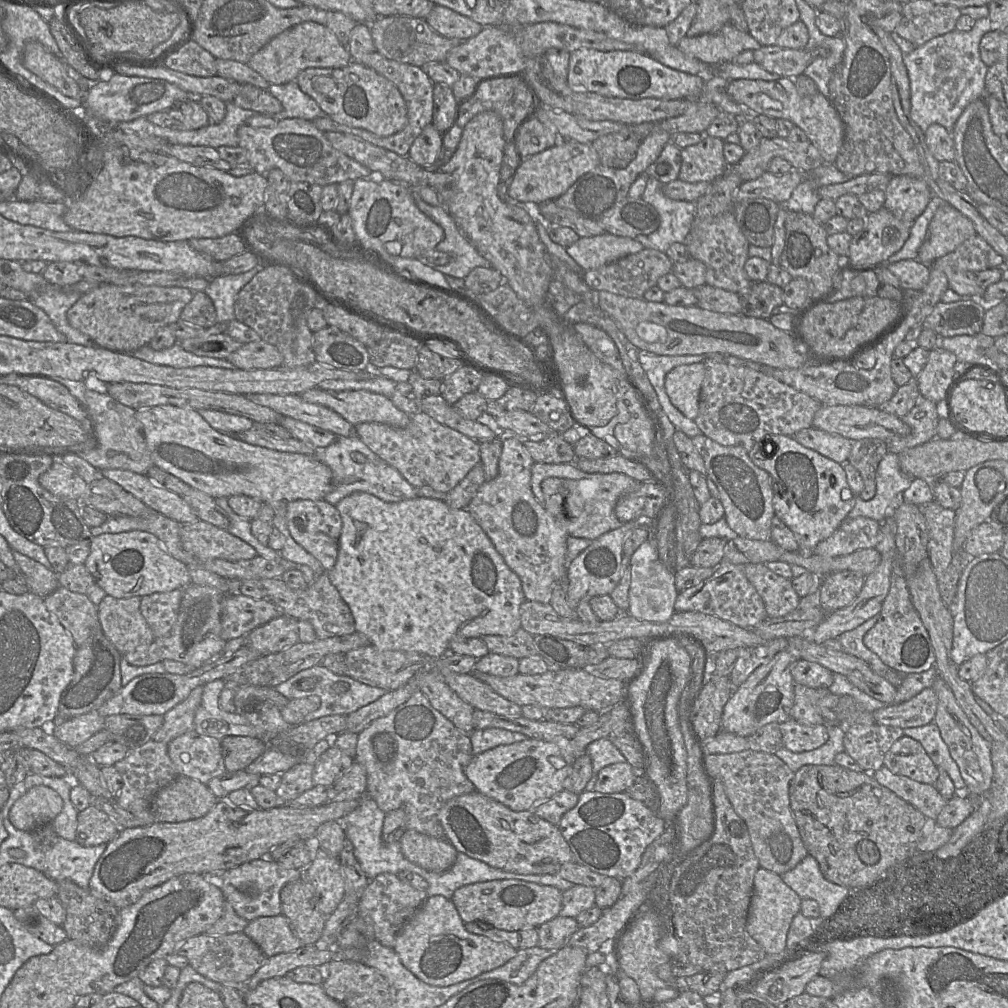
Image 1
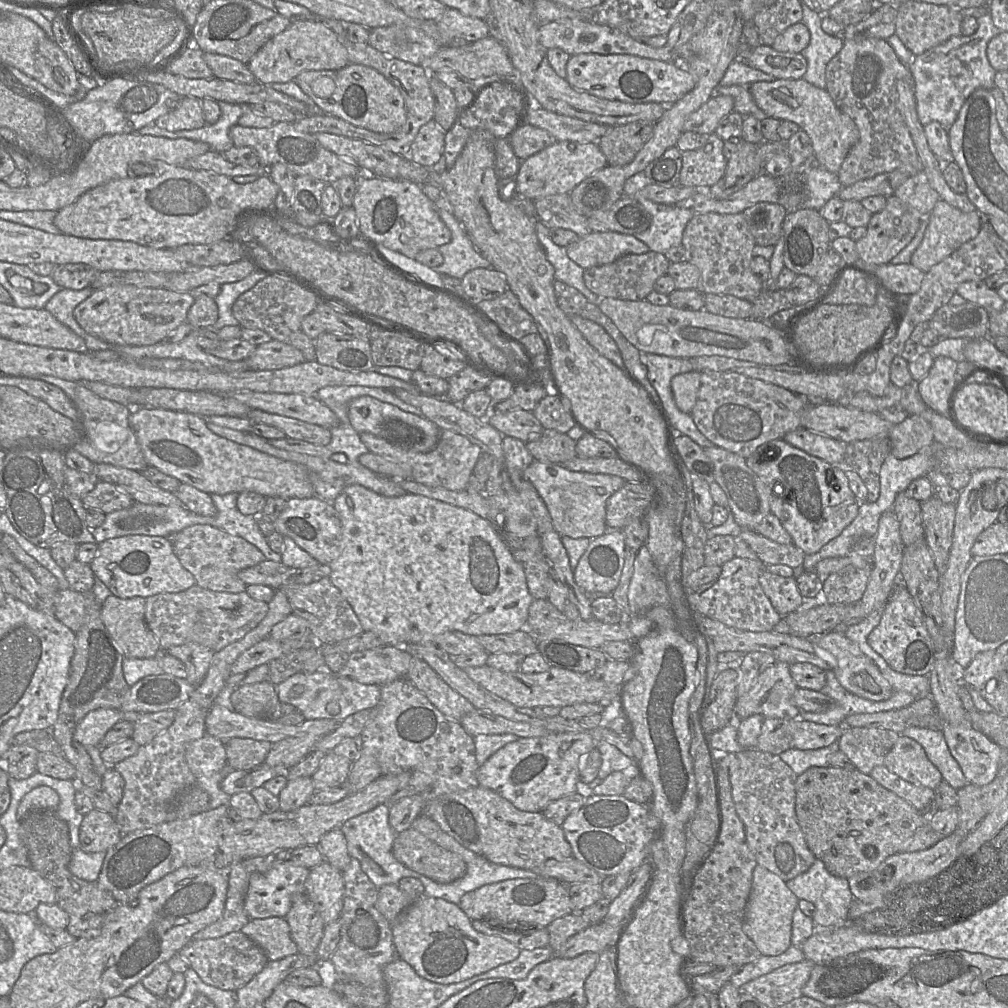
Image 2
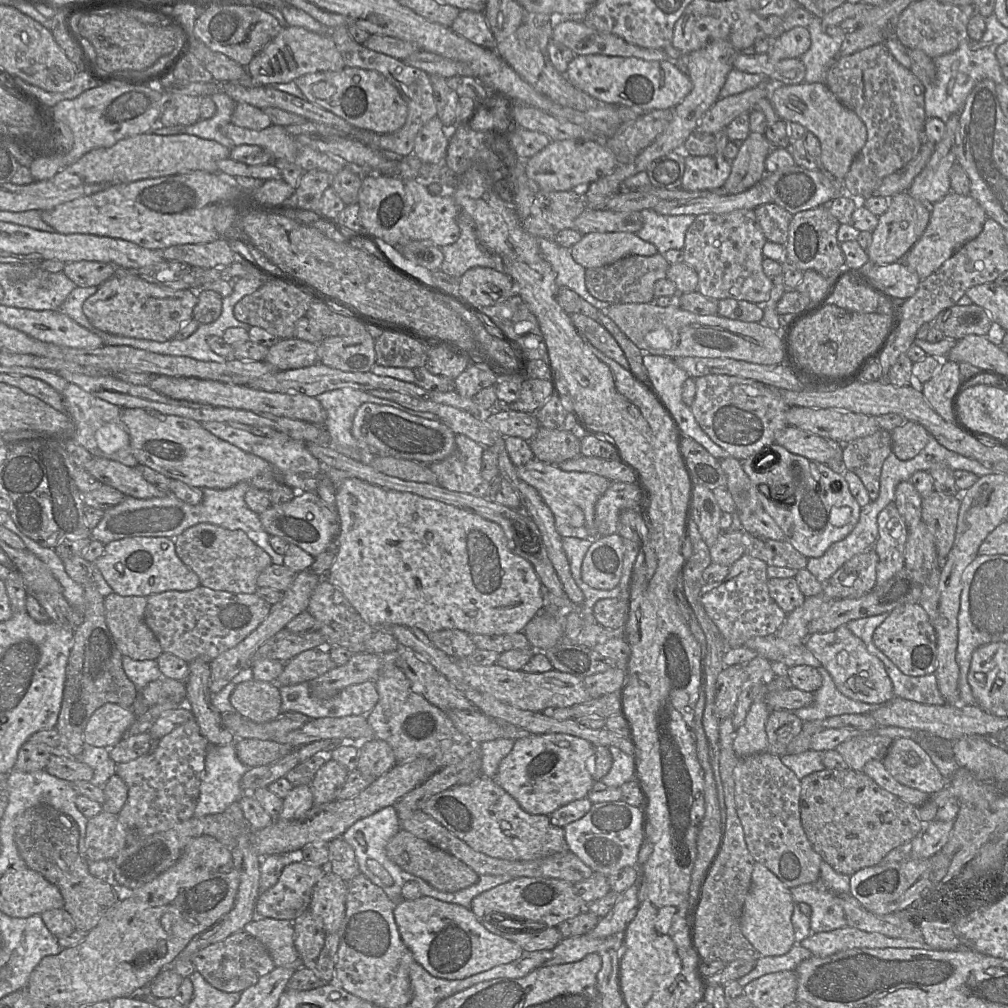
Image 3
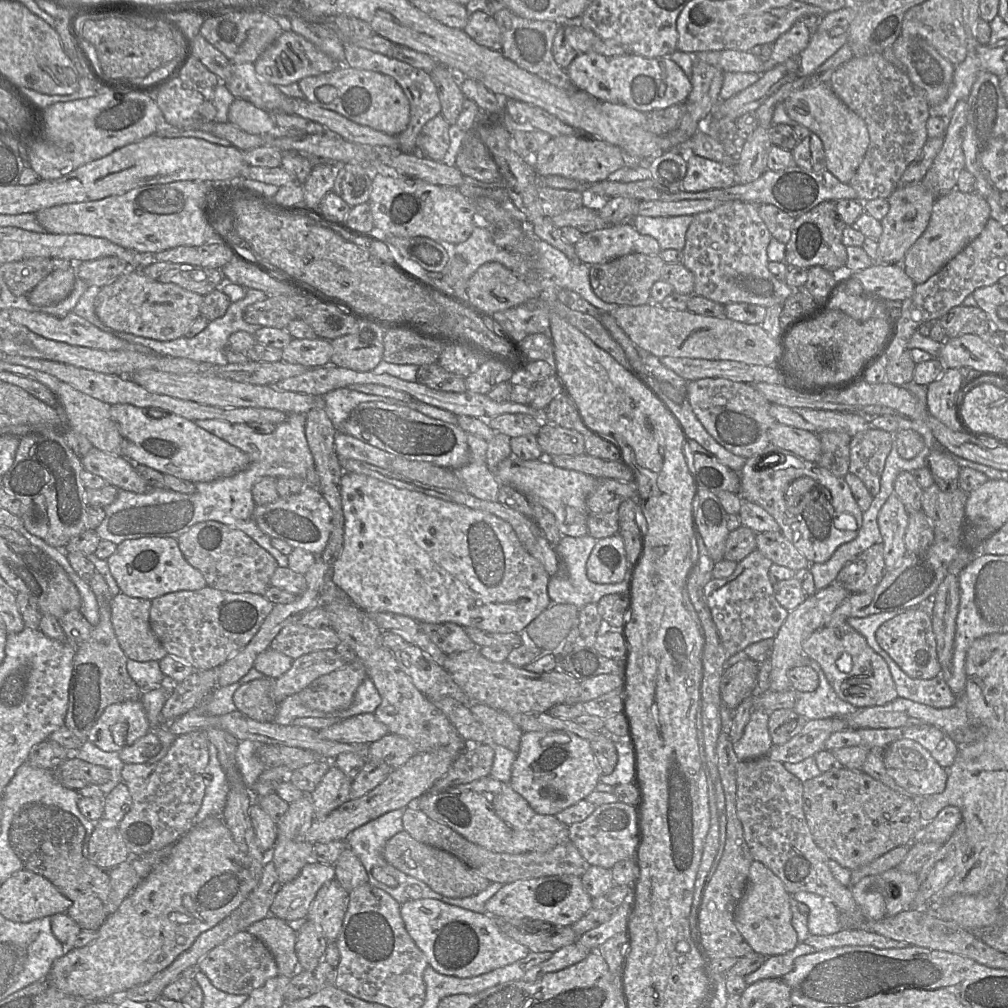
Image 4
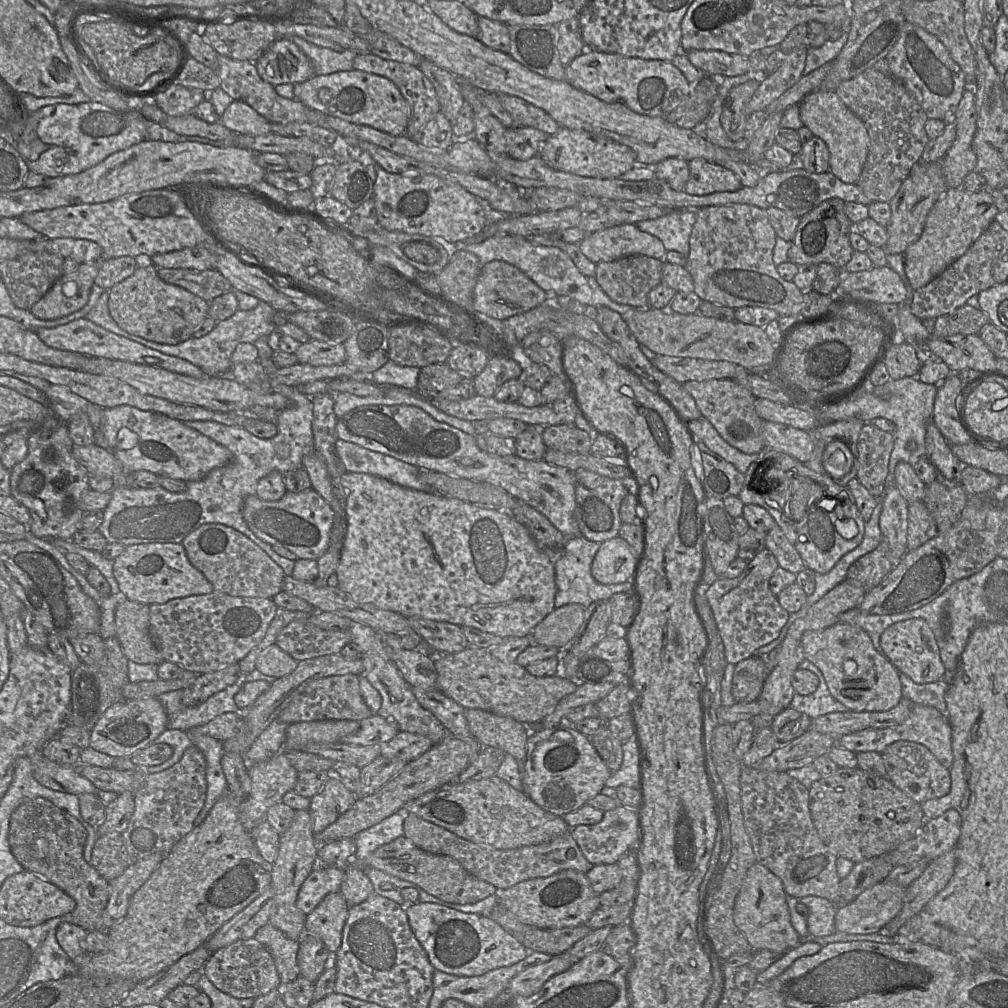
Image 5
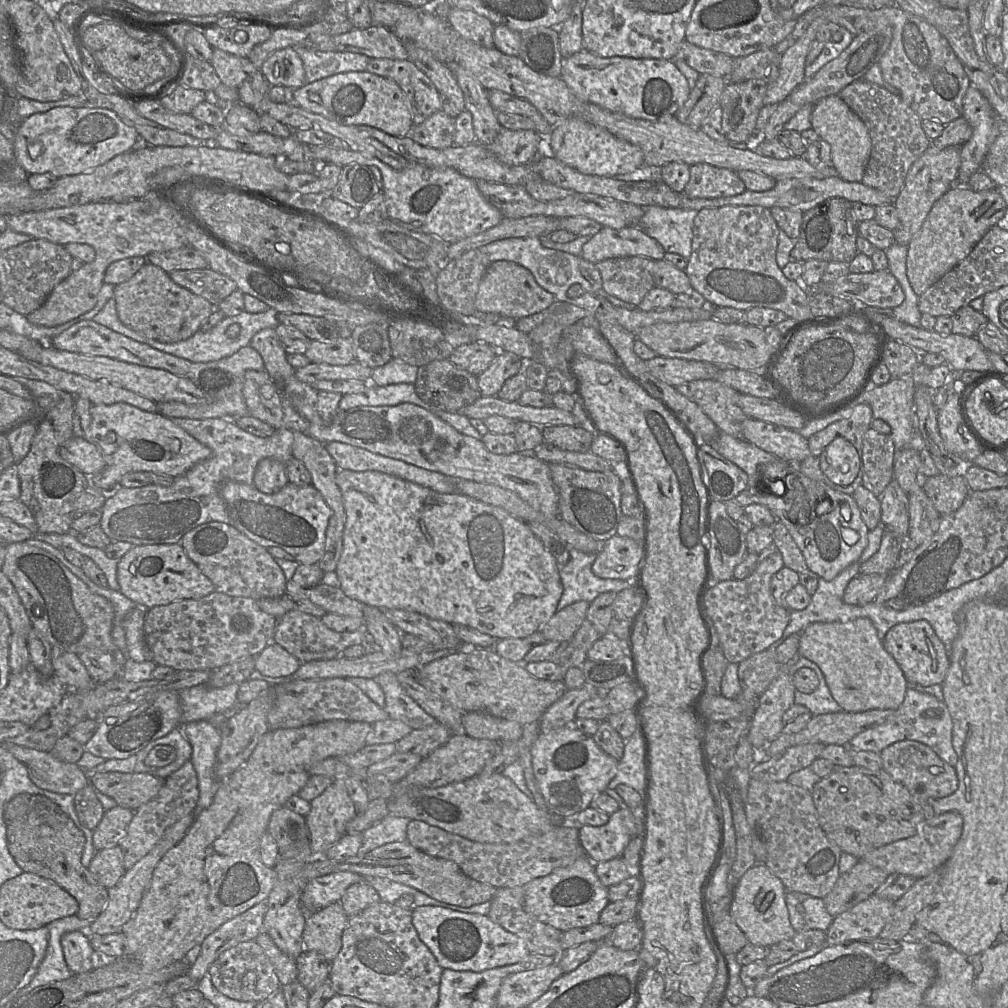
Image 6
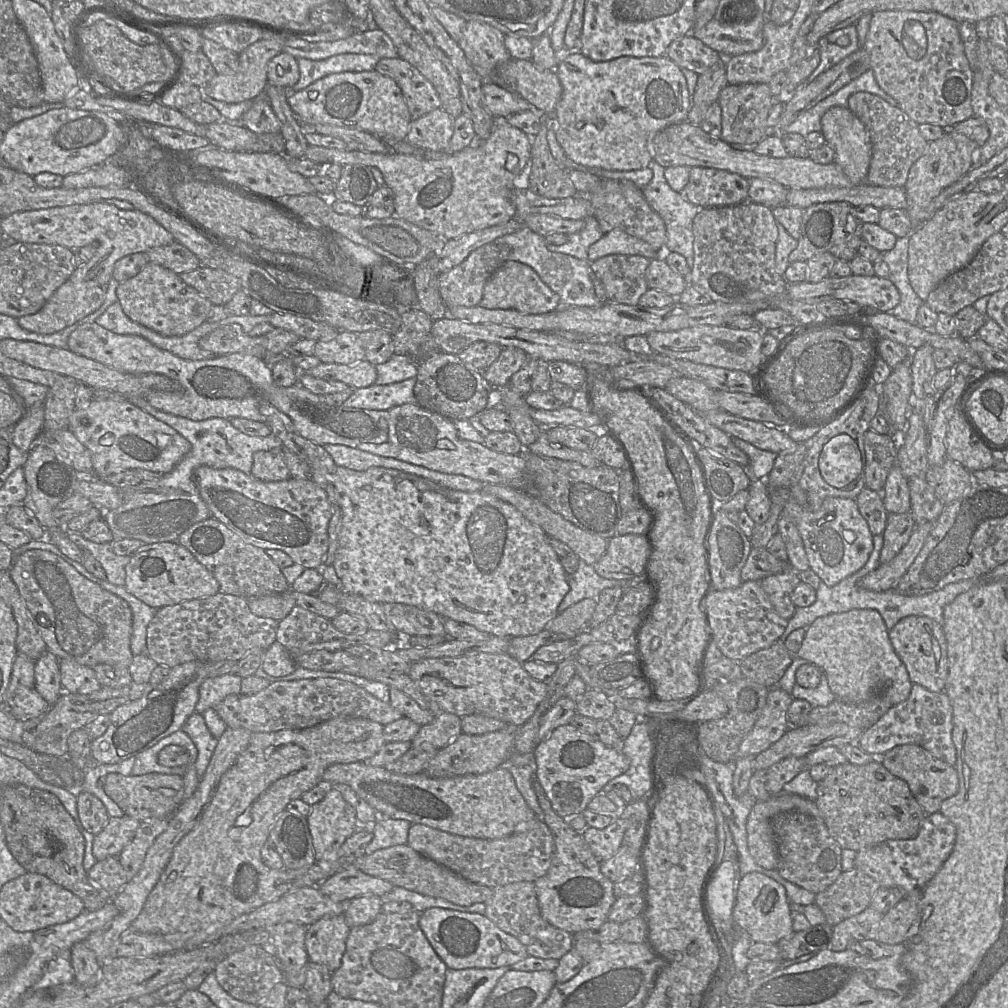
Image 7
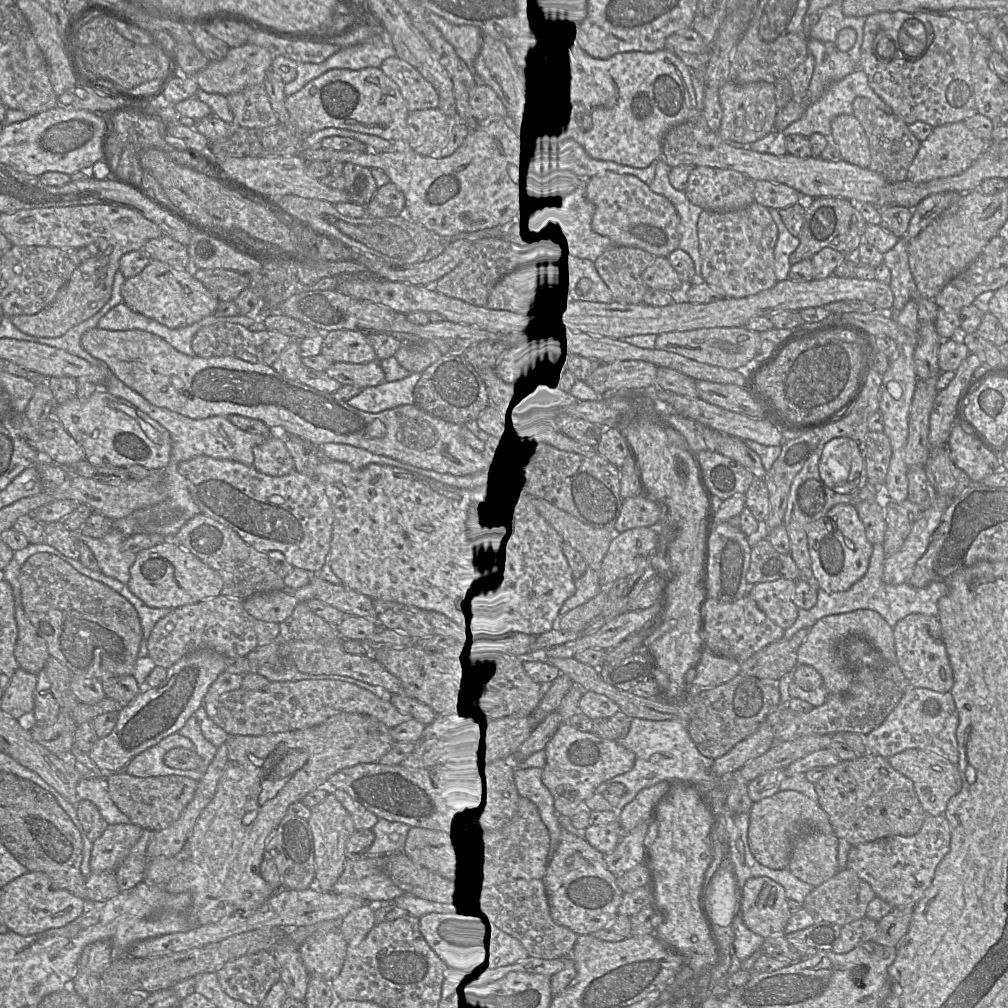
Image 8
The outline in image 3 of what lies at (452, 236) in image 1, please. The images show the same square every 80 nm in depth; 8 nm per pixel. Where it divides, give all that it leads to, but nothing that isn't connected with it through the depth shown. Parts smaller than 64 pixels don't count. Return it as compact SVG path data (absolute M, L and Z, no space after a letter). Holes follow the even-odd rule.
M460 210L457 223L460 229L458 240L440 247L444 255L440 270L457 279L467 270L478 266L506 273L502 259L479 245L472 218Z

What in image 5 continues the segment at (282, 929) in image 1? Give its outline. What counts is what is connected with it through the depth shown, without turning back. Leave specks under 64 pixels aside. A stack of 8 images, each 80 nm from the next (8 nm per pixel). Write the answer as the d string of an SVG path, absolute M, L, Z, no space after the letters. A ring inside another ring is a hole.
M270 923L260 927L254 938L272 955L282 985L289 984L300 976L297 963L299 941L288 938Z

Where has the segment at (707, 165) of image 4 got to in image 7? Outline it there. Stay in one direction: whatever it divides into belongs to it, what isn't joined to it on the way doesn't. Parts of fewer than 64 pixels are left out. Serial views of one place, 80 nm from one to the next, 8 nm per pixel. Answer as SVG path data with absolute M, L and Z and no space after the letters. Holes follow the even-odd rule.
M690 167L690 175L683 189L685 198L703 208L734 206L748 200L748 179L726 170L708 167Z

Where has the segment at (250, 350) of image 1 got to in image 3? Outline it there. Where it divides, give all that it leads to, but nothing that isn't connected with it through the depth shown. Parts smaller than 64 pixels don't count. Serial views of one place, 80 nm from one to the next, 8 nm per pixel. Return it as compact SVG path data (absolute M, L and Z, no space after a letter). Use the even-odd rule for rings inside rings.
M298 338L281 339L268 348L265 361L277 370L299 369L318 362L318 344Z

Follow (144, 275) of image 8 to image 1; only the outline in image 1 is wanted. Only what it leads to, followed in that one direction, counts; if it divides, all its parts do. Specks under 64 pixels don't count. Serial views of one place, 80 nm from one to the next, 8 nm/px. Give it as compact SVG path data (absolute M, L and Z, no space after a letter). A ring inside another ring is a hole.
M102 284L81 296L68 310L67 320L95 346L132 353L148 345L159 328L180 320L183 308L193 295L194 292L185 287Z

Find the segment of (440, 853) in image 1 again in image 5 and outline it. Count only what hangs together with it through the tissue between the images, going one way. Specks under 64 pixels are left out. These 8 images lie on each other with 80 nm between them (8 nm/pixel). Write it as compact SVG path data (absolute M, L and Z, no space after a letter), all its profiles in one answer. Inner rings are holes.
M404 835L377 848L363 861L363 865L412 882L430 895L454 904L476 903L497 891L494 885L482 881L467 872L454 858L428 853L418 848Z

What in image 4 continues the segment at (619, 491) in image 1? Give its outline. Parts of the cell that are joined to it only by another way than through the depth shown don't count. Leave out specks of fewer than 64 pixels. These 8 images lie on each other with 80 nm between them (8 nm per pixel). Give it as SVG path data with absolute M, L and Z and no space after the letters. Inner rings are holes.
M512 454L498 465L493 474L501 485L514 488L529 501L540 504L552 513L562 536L578 538L588 535L586 499L595 489L597 478L558 468L548 459L527 461Z

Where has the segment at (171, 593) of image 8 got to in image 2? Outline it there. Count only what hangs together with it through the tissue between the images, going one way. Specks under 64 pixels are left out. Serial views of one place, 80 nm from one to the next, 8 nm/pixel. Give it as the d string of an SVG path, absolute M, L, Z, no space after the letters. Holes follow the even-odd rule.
M135 534L107 539L98 544L97 554L89 565L110 592L122 599L177 593L196 584L193 574L176 557L172 539L166 536Z

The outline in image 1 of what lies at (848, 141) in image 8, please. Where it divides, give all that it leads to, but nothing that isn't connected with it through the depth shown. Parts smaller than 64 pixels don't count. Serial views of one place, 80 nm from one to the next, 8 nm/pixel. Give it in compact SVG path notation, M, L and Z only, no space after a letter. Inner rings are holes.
M789 77L777 80L731 80L726 92L733 101L754 114L790 120L805 132L824 162L834 164L843 142L844 124L830 100L823 94L818 92L813 96L803 97L798 94L793 78Z

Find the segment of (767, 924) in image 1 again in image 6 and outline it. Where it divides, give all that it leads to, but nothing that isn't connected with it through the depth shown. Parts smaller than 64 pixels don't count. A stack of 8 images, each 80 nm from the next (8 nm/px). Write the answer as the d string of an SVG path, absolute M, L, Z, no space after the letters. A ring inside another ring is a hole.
M757 863L741 877L733 892L730 914L748 943L771 947L795 935L785 903L786 891L782 881L764 863Z

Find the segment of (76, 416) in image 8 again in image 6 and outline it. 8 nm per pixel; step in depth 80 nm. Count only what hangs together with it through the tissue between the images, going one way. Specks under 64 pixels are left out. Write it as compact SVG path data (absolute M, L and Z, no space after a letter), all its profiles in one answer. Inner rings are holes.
M119 402L111 405L91 405L90 414L91 424L83 438L101 451L105 467L89 476L89 485L93 485L102 492L113 492L113 489L118 487L121 478L129 472L154 472L178 477L185 474L195 464L211 456L210 448L159 412L148 412L133 405Z

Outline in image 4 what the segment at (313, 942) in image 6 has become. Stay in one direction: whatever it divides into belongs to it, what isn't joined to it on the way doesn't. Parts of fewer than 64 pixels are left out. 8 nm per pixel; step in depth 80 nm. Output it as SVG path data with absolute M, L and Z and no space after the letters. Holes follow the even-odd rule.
M334 879L317 892L306 920L312 922L329 943L338 939L347 911L349 893Z

